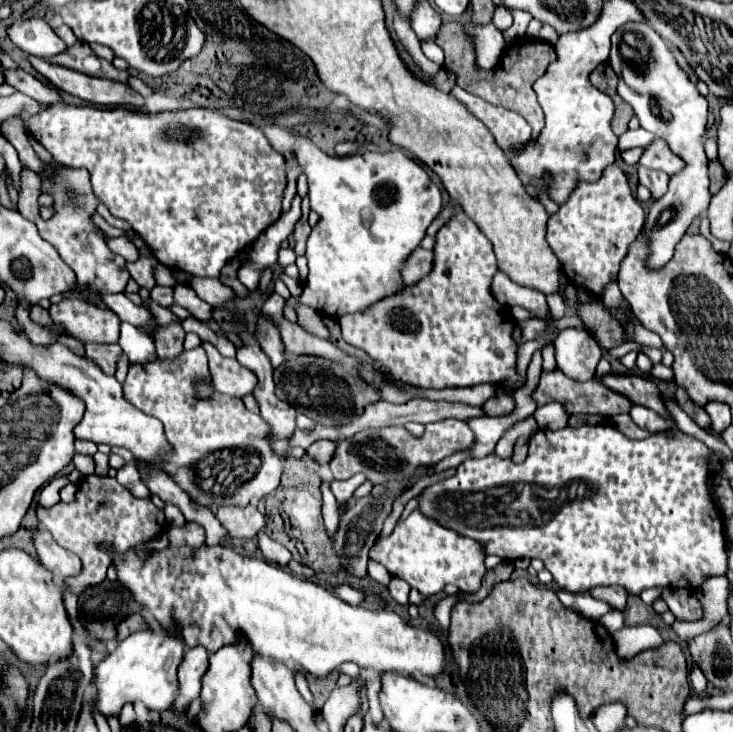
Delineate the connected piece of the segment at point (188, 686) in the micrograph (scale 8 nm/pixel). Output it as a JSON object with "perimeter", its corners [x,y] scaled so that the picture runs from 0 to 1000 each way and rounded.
{"perimeter":[[[278,884],[254,887],[251,903],[243,911],[246,947],[235,966],[237,974],[251,971],[273,949],[273,933],[281,917],[284,917],[284,889]]]}

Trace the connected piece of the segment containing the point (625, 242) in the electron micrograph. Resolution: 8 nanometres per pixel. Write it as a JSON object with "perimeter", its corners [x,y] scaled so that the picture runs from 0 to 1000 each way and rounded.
{"perimeter":[[[832,225],[816,247],[786,250],[778,269],[750,296],[745,329],[767,359],[775,387],[819,406],[824,389],[843,376],[846,359],[879,302],[881,286],[862,266],[854,236],[843,225]]]}

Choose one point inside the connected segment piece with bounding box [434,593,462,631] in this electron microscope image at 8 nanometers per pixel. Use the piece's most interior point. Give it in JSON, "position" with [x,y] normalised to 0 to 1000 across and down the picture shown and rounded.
{"position":[603,833]}

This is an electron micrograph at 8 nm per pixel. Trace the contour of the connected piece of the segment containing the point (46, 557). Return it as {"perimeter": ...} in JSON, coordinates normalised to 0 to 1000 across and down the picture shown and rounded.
{"perimeter":[[[49,723],[44,728],[44,739],[46,739],[46,747],[49,747],[49,755],[52,755],[52,764],[55,769],[68,777],[68,780],[76,780],[87,788],[95,788],[95,786],[106,786],[106,780],[112,777],[112,769],[109,764],[90,753],[87,747],[82,747],[71,731],[65,725],[55,725]]]}

